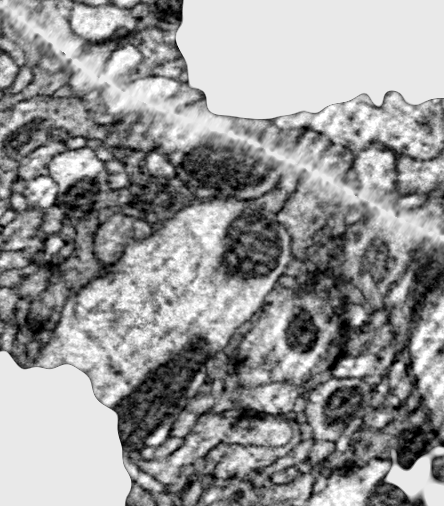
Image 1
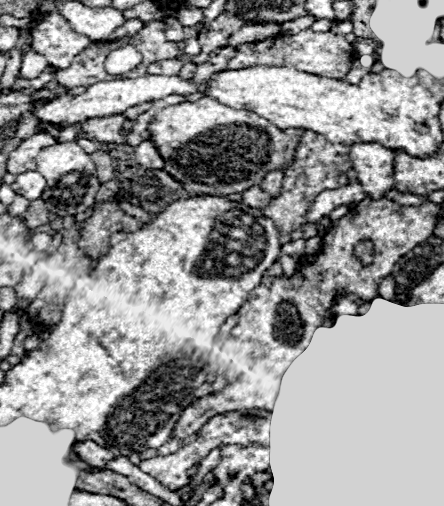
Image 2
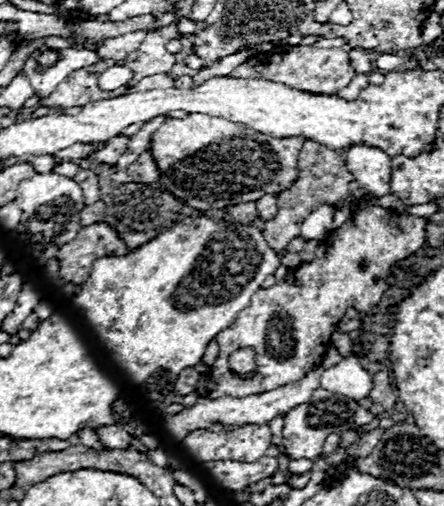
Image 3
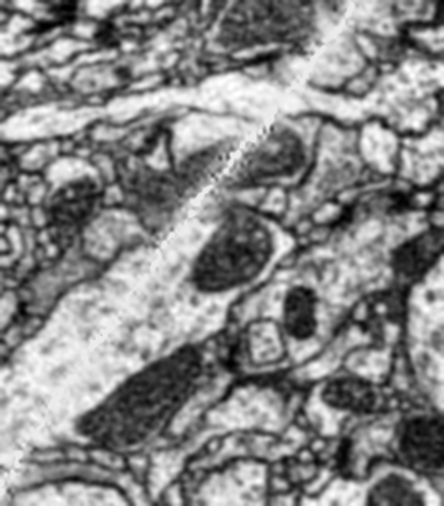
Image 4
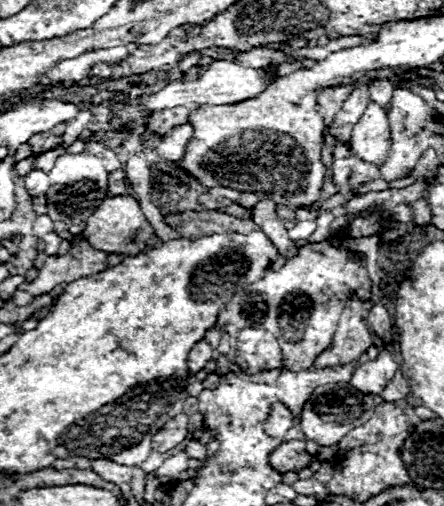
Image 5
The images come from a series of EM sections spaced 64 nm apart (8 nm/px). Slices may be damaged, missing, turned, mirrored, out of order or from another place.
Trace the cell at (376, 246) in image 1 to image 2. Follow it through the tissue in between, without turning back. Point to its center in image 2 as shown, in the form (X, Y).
(364, 249)

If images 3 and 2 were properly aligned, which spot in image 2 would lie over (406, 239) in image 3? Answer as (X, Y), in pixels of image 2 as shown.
(407, 229)

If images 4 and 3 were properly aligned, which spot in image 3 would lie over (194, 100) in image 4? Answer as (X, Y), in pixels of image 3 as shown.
(188, 104)

